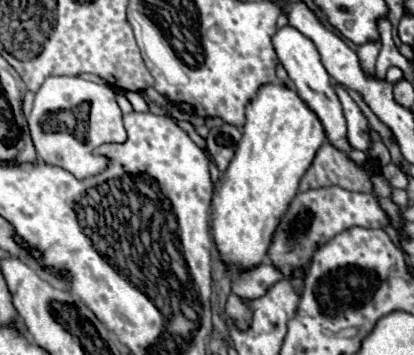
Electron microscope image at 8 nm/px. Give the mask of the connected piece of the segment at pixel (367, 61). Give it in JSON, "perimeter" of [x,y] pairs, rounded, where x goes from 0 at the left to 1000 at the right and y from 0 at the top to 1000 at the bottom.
{"perimeter":[[[894,118],[894,124],[879,124],[879,130],[860,135],[870,186],[879,192],[879,208],[894,214],[894,220],[903,220],[903,186],[908,186],[908,163],[913,163],[913,135],[918,135],[918,118]]]}

